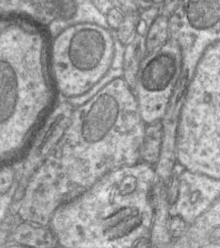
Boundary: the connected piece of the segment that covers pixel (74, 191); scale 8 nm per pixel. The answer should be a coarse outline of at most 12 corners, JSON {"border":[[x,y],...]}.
{"border":[[122,77],[76,107],[18,211],[61,204],[140,162],[147,124]]}

